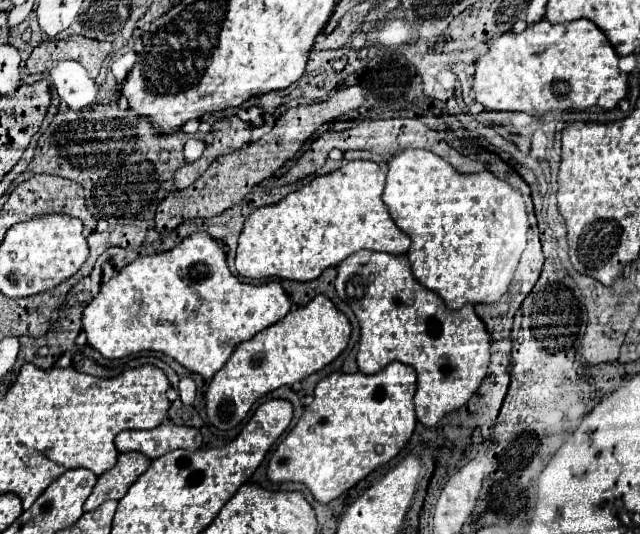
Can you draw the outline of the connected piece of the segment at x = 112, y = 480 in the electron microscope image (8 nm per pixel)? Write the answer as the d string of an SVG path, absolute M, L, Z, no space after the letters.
M126 452L118 456L118 462L112 470L98 476L98 482L84 502L84 510L96 510L104 500L120 500L128 488L136 482L136 478L150 466L150 458L140 452Z

